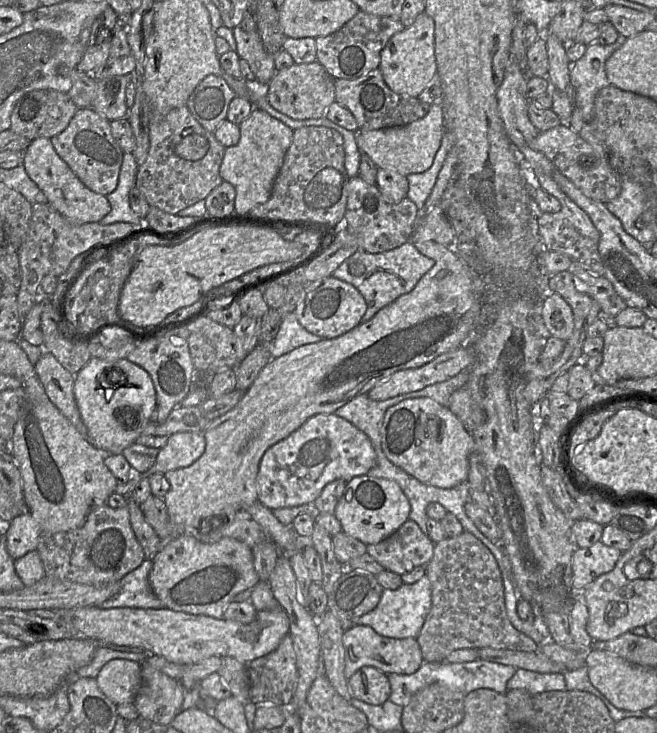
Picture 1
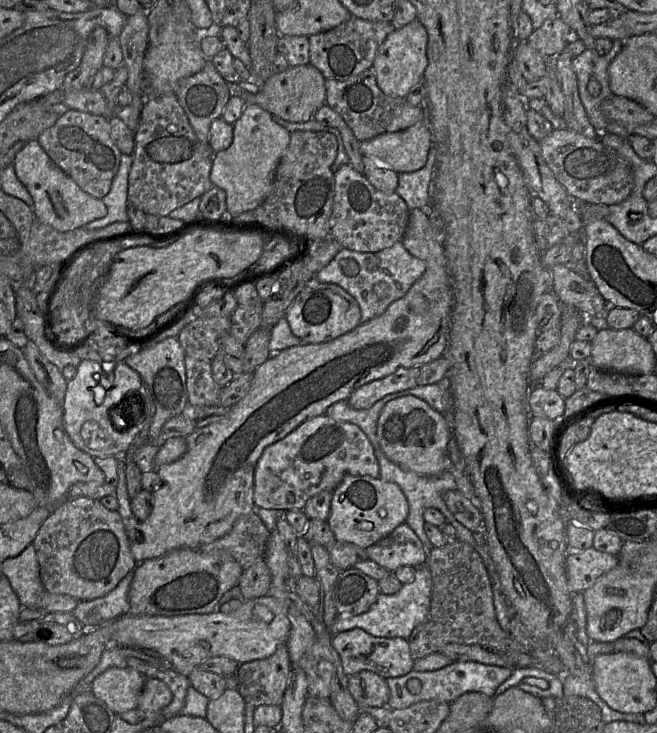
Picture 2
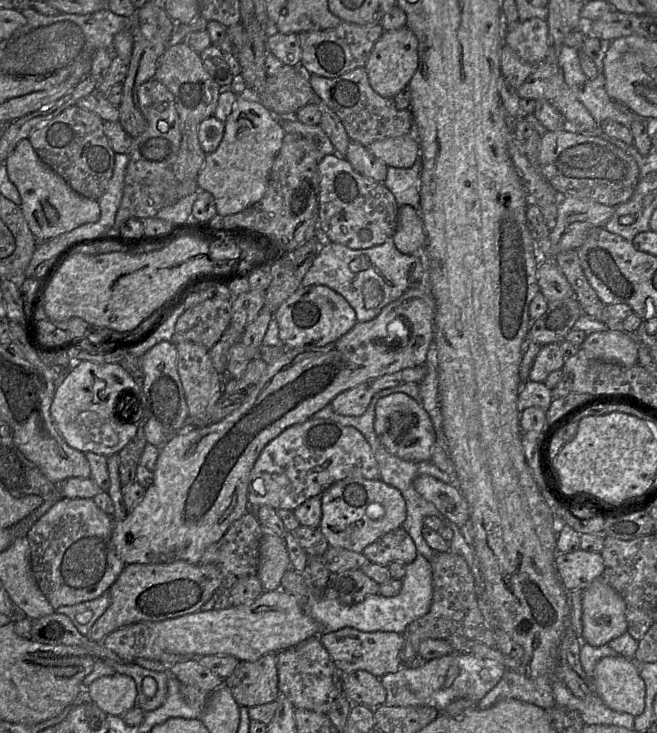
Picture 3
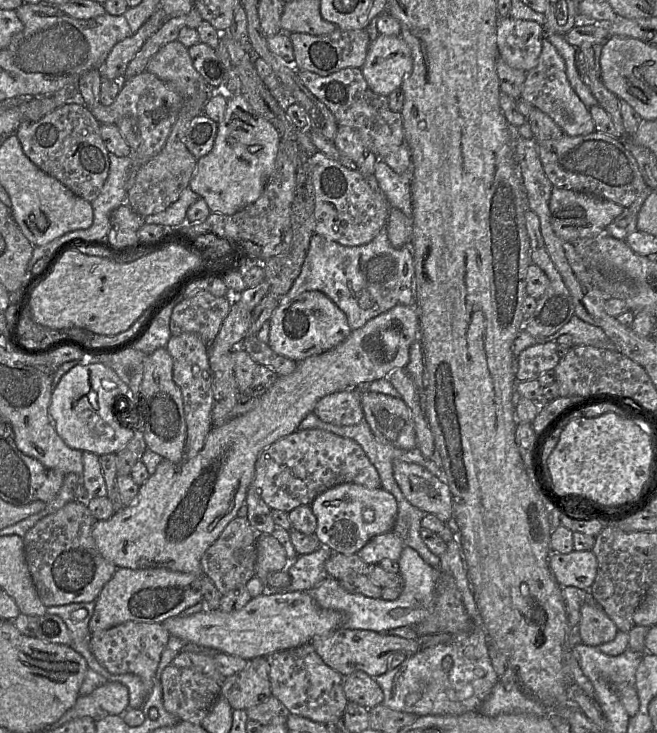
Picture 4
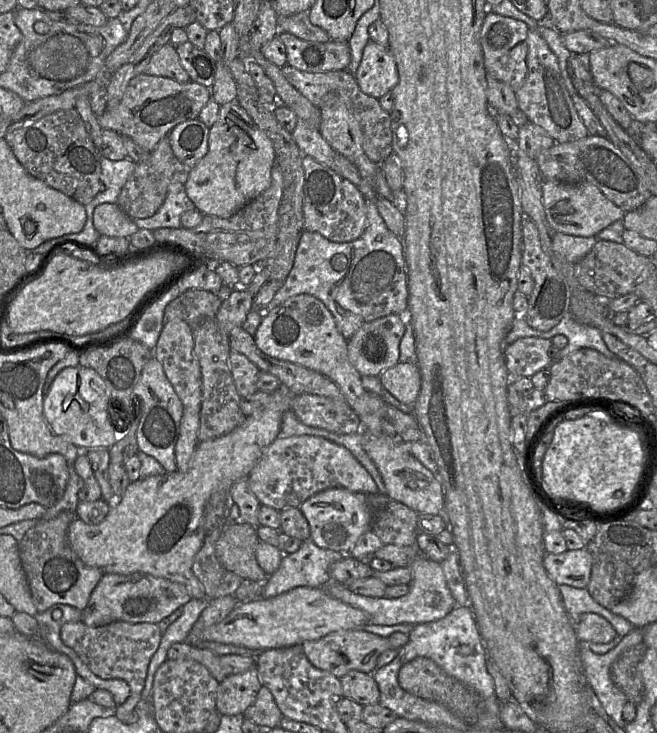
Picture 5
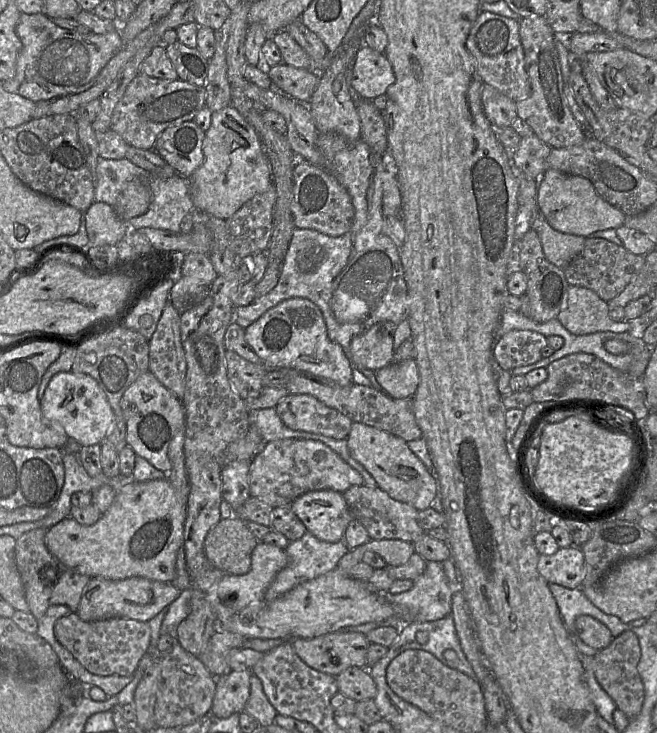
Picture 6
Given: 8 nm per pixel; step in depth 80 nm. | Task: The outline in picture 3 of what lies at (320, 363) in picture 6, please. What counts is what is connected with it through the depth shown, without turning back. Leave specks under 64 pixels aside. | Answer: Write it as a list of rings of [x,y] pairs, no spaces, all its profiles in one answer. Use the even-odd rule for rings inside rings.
[[[324,285],[300,287],[279,306],[273,318],[286,349],[325,346],[346,334],[357,323],[356,313],[347,300]],[[403,393],[389,394],[376,402],[375,433],[391,454],[411,462],[430,461],[436,433],[429,413],[422,404]]]

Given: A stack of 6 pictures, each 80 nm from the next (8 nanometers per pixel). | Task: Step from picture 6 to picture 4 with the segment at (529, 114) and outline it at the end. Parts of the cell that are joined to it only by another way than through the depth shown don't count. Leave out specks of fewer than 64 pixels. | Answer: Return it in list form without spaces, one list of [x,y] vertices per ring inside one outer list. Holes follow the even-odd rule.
[[[546,39],[542,42],[542,51],[537,64],[529,72],[523,83],[520,99],[550,116],[568,136],[588,135],[595,131],[595,124],[588,108],[571,88],[565,71],[563,58]]]

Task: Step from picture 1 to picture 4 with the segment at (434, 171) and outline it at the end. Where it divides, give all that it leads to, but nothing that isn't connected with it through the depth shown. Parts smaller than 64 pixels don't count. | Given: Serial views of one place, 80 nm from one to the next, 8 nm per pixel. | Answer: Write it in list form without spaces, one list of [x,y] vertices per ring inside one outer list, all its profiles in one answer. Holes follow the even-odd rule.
[[[382,159],[375,164],[373,176],[379,187],[387,197],[392,208],[400,209],[405,215],[412,215],[412,162],[408,171],[398,174],[394,172]]]

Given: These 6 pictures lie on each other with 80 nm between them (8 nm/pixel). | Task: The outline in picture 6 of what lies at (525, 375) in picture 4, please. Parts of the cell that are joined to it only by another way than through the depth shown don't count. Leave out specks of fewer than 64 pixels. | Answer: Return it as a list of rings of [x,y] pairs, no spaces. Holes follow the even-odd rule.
[[[515,330],[497,336],[492,353],[497,369],[512,371],[540,361],[541,350],[546,346],[545,336],[535,331]]]

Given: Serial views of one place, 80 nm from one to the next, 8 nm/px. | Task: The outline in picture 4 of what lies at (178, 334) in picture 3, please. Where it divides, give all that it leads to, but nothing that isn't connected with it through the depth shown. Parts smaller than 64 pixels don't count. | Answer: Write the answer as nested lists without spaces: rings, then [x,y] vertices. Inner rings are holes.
[[[202,291],[177,303],[171,314],[169,329],[172,335],[194,333],[204,343],[216,338],[230,311],[230,301]]]

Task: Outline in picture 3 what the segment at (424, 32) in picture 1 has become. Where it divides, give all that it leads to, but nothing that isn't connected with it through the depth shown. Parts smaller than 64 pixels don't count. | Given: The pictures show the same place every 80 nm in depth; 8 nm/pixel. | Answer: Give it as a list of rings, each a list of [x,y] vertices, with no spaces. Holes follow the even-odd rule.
[[[402,27],[383,32],[374,44],[364,69],[373,90],[383,97],[393,98],[407,87],[418,64],[418,39],[409,28]]]

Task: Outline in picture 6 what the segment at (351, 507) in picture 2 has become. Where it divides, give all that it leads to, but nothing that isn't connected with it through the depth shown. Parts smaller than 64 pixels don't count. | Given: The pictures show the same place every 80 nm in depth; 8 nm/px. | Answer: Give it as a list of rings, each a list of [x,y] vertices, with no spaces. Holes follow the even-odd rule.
[[[333,490],[307,492],[294,500],[290,508],[312,535],[329,543],[343,540],[347,526],[354,519],[343,494]]]

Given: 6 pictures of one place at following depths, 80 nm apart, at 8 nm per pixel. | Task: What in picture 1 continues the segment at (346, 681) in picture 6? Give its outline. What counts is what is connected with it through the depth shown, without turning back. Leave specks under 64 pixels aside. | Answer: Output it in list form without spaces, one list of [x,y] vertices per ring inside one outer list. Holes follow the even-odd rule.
[[[372,666],[360,668],[347,682],[352,698],[368,704],[383,704],[391,694],[388,675]]]

